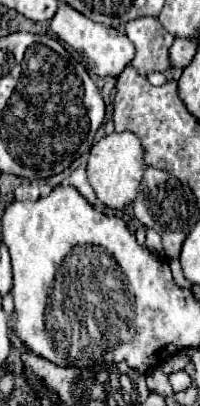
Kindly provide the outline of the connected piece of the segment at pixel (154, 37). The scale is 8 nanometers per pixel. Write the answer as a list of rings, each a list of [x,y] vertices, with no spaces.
[[[140,16],[130,20],[126,26],[128,38],[136,46],[136,56],[132,58],[130,66],[142,74],[148,76],[150,72],[166,72],[170,70],[168,60],[168,48],[174,42],[174,36],[164,30],[158,18],[152,16]]]

